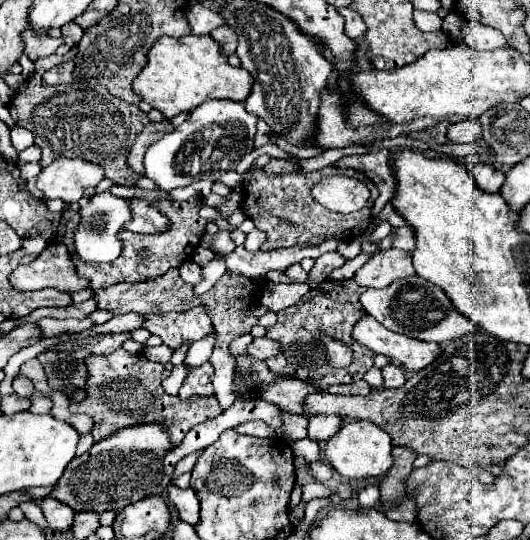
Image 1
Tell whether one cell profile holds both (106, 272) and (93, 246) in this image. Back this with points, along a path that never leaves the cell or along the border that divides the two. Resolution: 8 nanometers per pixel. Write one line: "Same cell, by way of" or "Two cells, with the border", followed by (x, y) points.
Two cells, with the border (79, 212), (81, 223), (74, 234), (75, 252), (84, 261), (112, 262), (119, 259), (122, 252), (119, 232), (125, 228)

